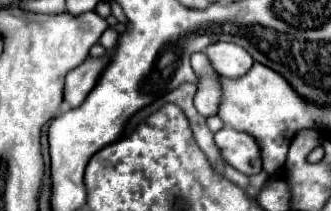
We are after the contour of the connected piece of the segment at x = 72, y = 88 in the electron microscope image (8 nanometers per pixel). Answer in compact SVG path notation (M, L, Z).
M87 58L79 68L71 70L65 80L65 90L63 90L63 100L71 106L77 108L83 104L87 94L93 90L99 72L103 72L107 64L107 58Z

